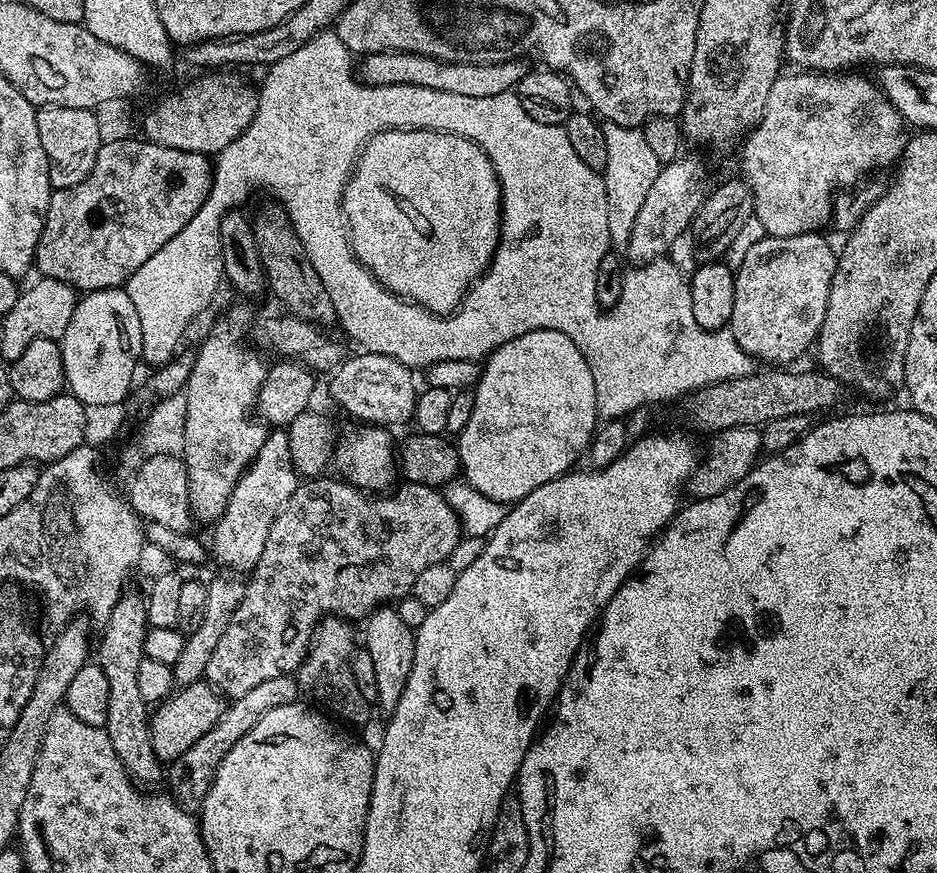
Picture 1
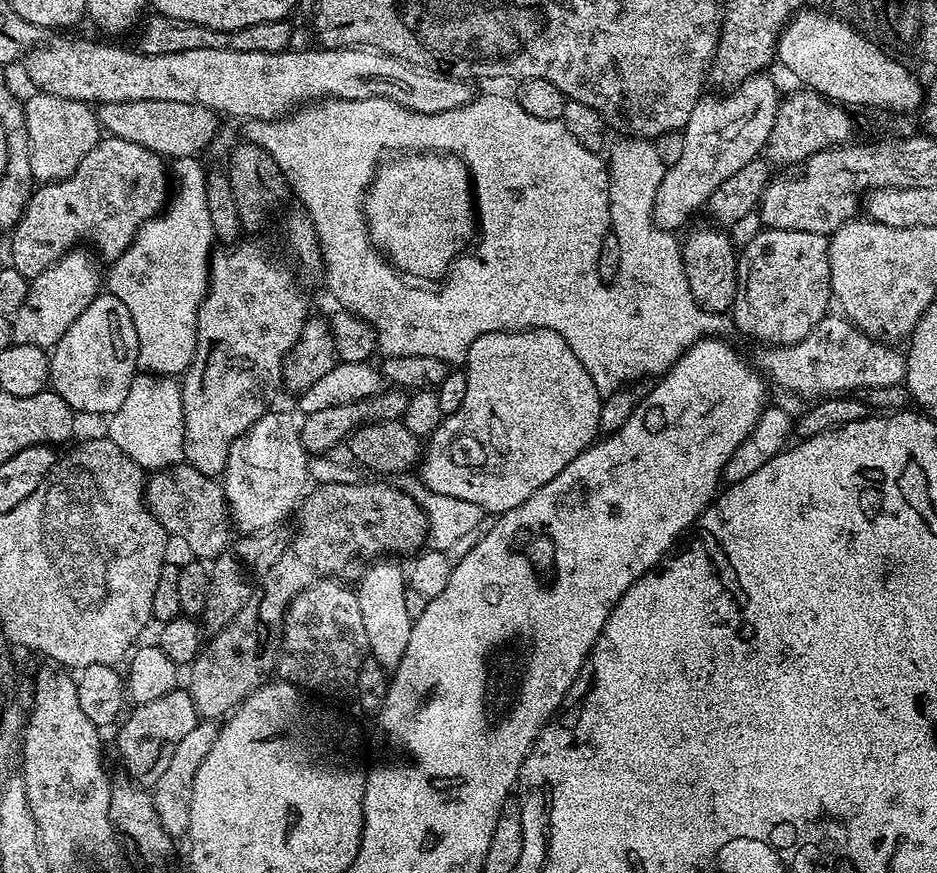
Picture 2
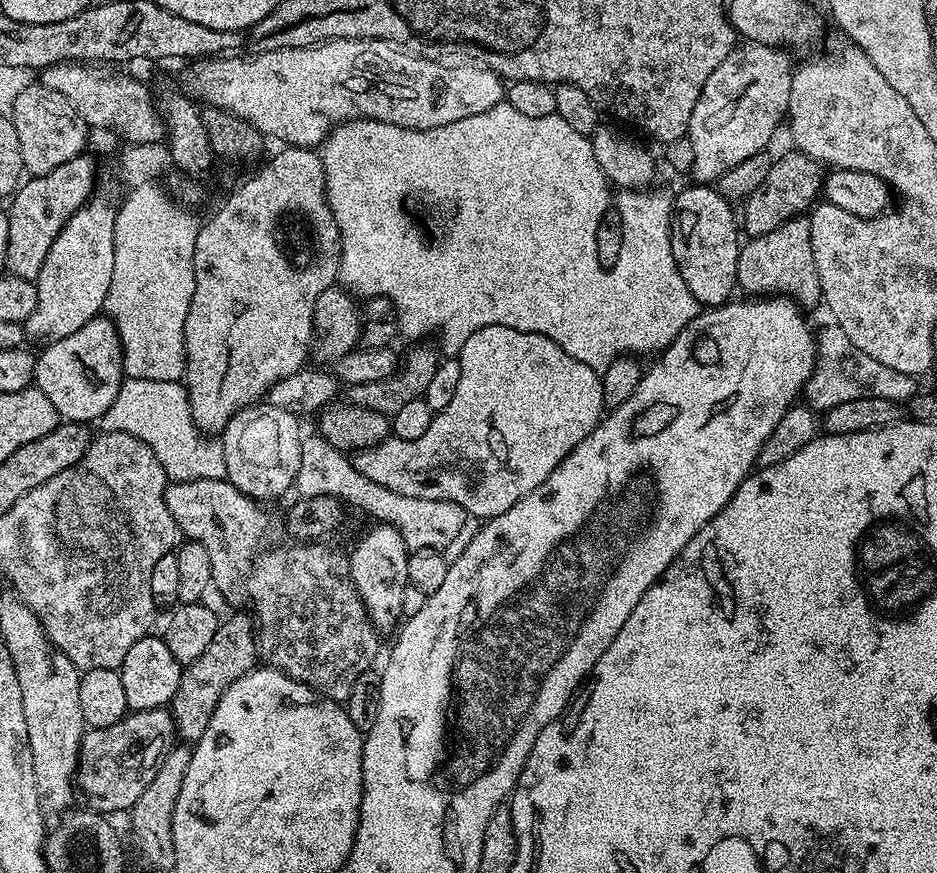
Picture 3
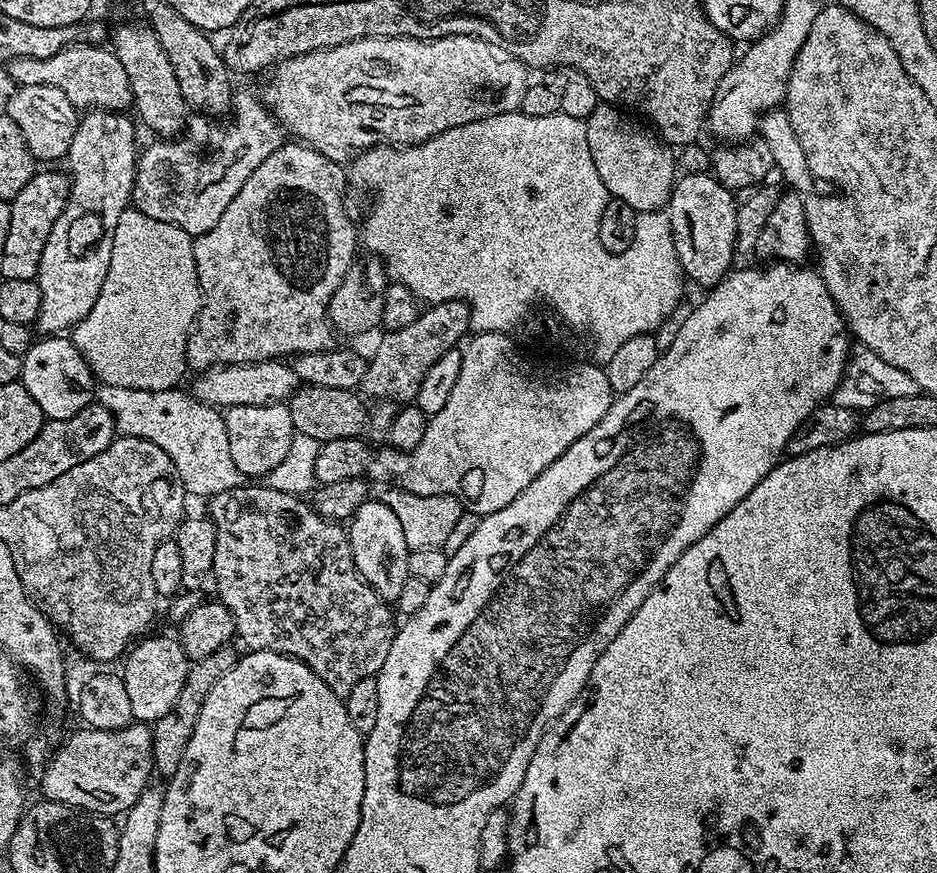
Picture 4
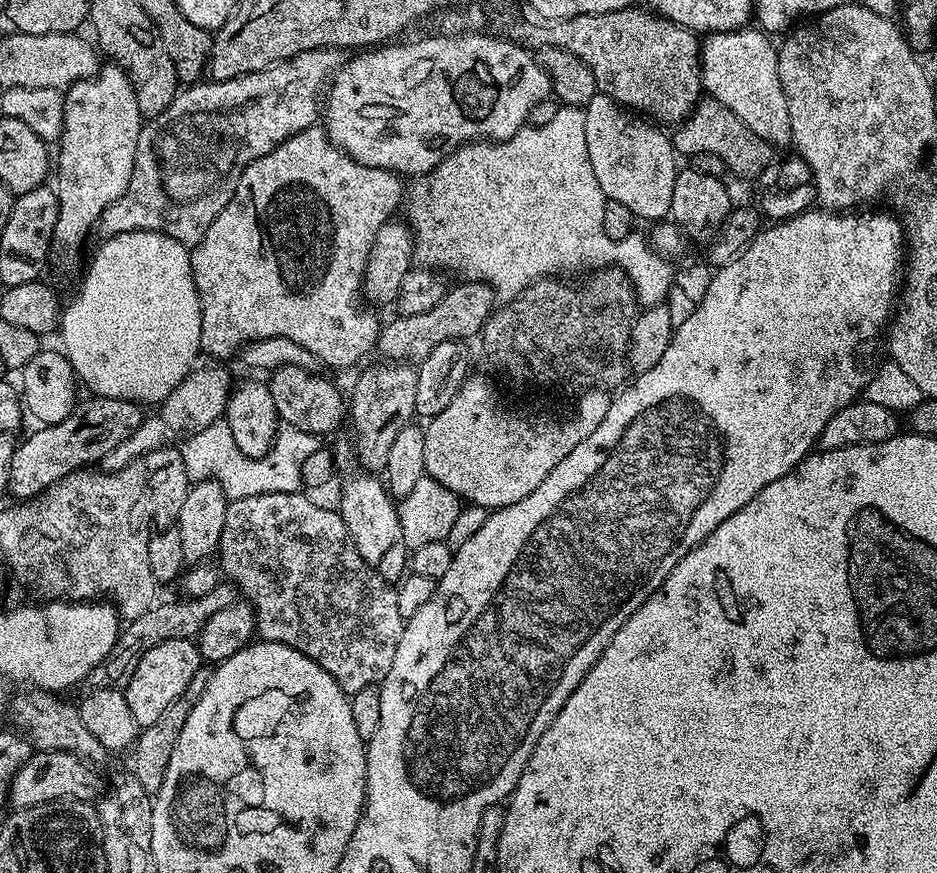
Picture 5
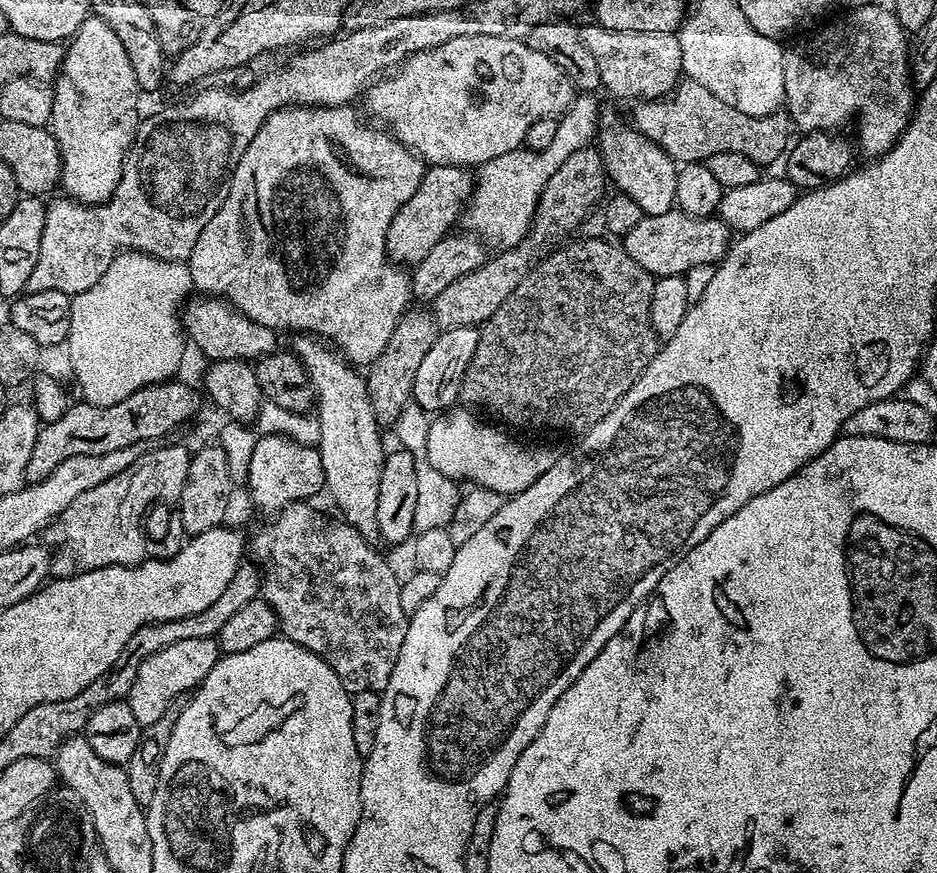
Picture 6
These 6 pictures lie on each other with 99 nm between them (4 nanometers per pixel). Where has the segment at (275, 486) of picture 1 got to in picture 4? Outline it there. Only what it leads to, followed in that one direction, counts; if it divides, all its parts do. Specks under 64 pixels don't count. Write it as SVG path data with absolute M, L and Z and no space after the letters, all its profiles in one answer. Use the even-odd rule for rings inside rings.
M287 403L266 406L234 406L223 413L226 434L229 435L230 458L238 466L241 477L264 478L290 451L290 442L297 435Z

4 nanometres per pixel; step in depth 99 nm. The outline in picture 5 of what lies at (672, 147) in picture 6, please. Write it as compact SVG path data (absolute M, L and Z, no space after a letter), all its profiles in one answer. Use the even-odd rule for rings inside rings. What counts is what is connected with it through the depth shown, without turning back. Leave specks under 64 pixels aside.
M711 98L701 99L692 113L680 121L675 132L675 150L681 157L691 158L703 152L718 154L725 169L744 180L752 180L755 176L762 175L772 160L772 152L774 153L773 145L758 138L758 134L754 134L754 130L750 130L746 122L739 120L729 108Z

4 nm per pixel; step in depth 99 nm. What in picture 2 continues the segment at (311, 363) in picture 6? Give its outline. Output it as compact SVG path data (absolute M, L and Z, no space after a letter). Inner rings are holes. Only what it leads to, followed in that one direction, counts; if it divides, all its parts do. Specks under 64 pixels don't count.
M388 558L369 563L360 573L354 588L358 606L362 610L362 626L366 626L371 659L377 660L383 668L389 670L395 670L398 662L402 662L402 654L406 654L413 621L410 614L406 614L406 572L396 564L399 563Z

